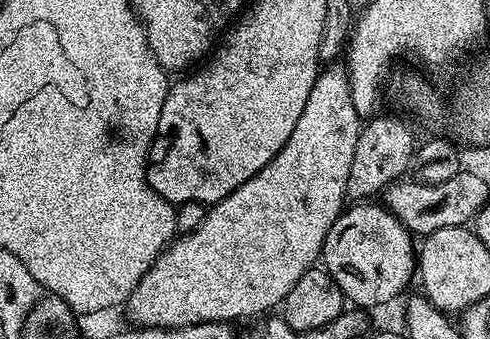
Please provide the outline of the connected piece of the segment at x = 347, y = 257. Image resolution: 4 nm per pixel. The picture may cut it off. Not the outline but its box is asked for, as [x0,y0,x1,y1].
[321,202,417,310]

